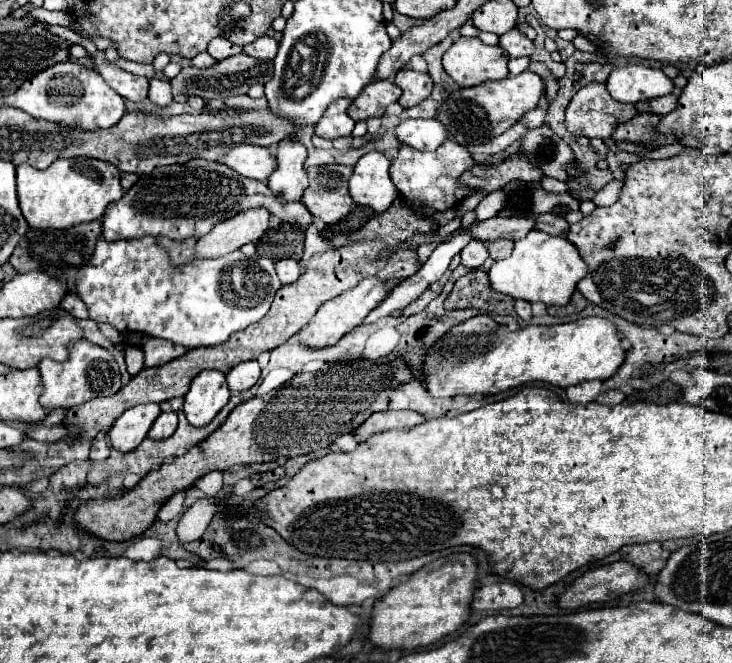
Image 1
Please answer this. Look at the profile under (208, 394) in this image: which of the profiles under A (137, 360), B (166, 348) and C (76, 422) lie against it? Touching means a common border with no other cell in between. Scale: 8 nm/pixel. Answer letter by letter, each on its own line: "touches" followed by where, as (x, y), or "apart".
A: apart
B: apart
C: touches (200, 372)

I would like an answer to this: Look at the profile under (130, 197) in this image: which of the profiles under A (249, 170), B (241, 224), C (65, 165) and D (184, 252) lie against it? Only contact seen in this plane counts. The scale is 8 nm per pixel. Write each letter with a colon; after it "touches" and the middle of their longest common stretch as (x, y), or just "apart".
A: touches (241, 174)
B: touches (236, 214)
C: touches (111, 203)
D: touches (178, 239)

